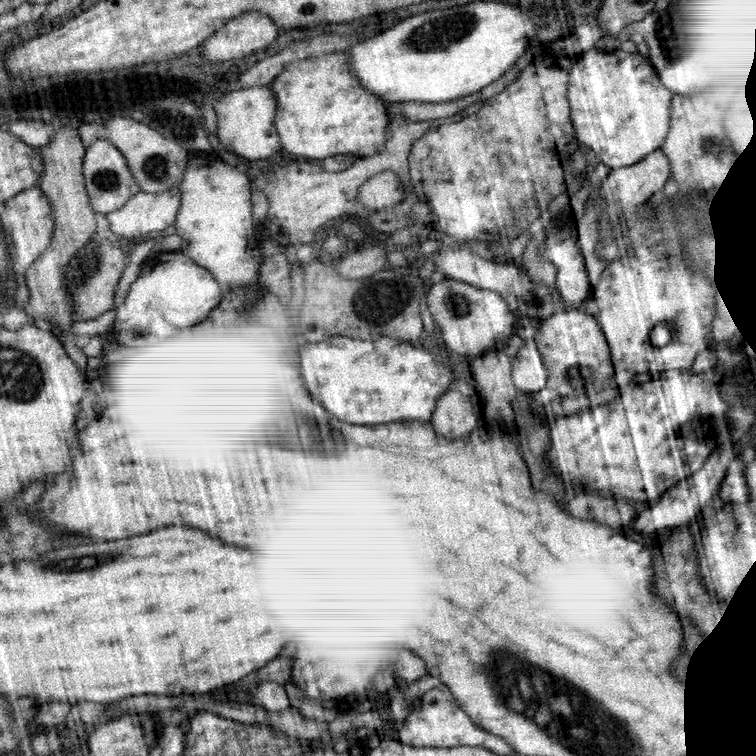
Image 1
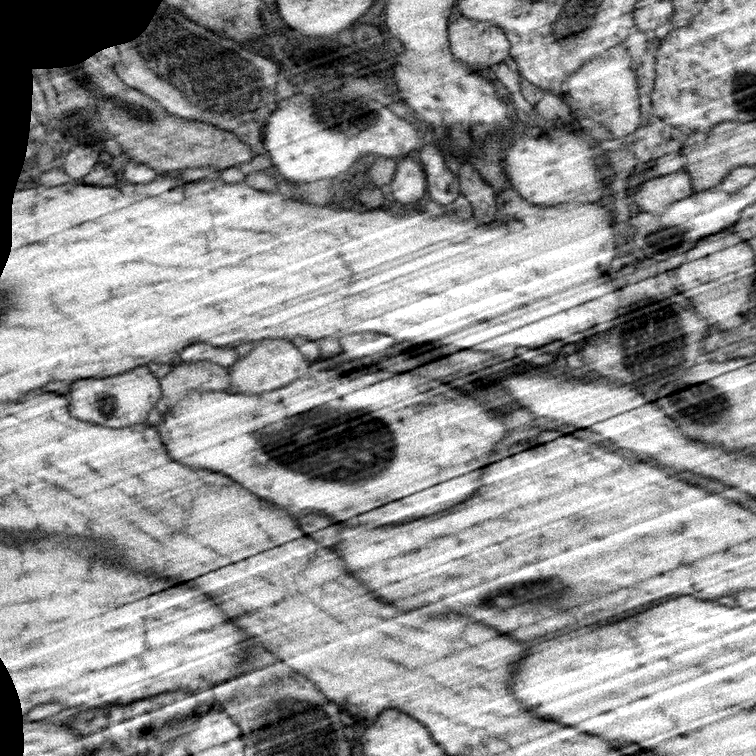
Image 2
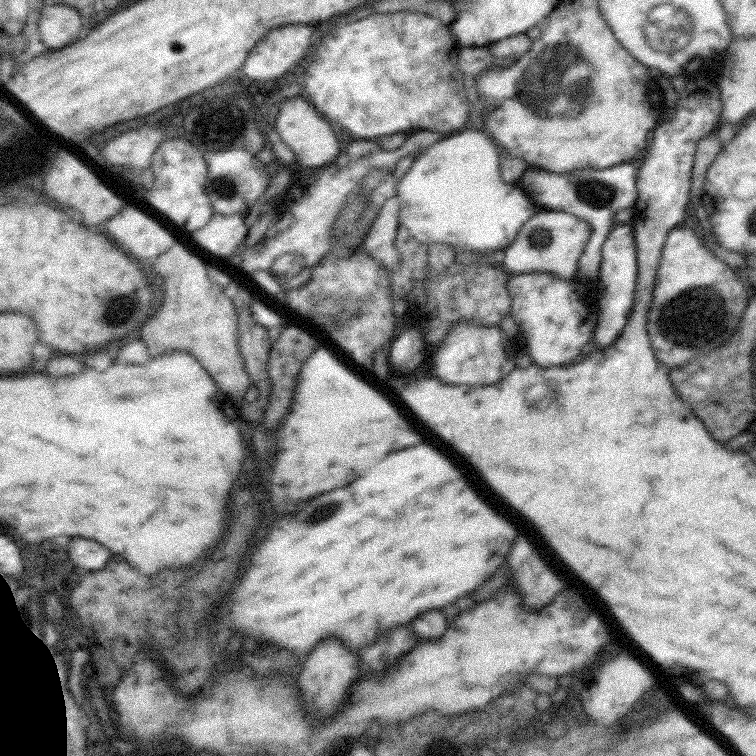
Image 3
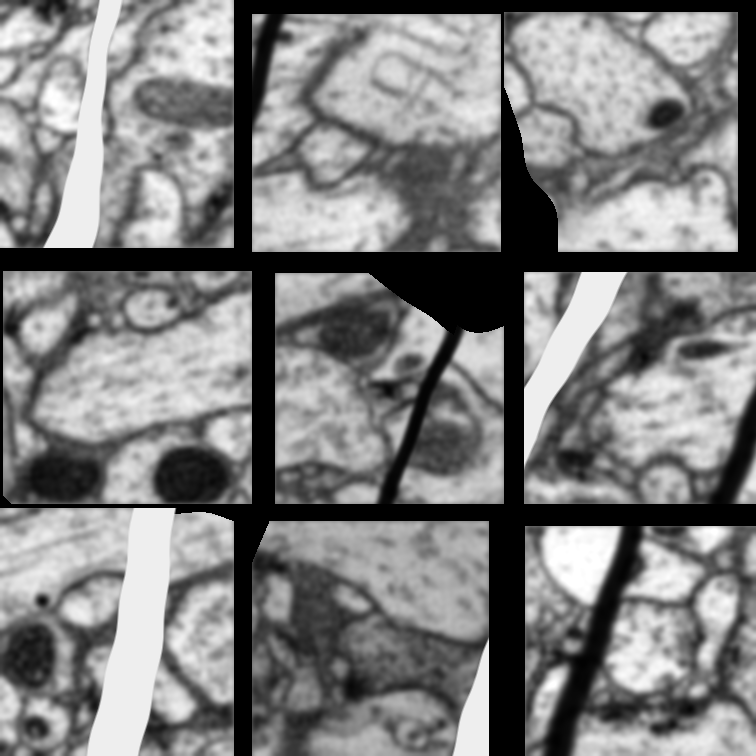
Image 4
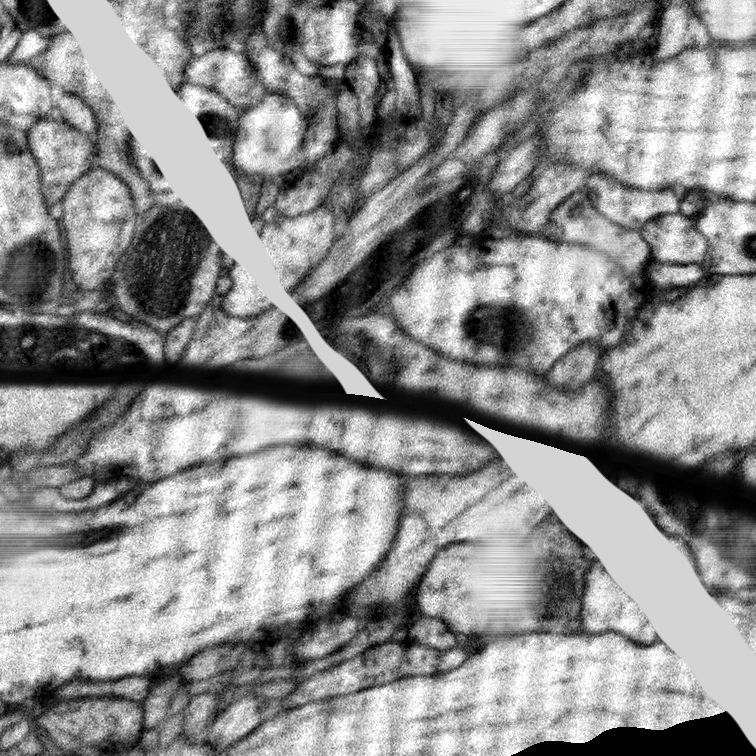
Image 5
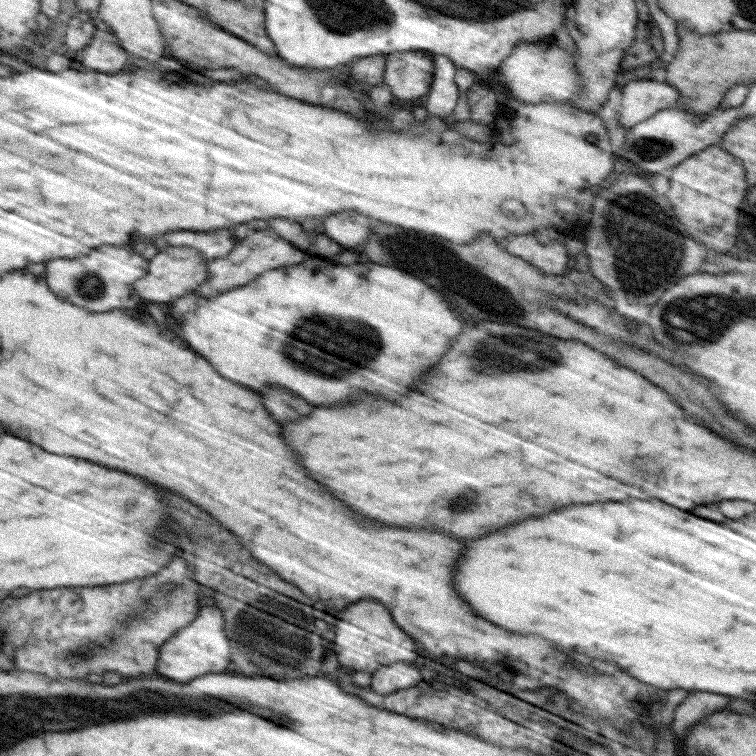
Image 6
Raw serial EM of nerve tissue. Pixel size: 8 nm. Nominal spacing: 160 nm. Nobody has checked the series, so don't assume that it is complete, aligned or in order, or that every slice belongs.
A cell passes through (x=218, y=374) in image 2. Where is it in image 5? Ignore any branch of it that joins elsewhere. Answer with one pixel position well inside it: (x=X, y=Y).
(x=674, y=239)

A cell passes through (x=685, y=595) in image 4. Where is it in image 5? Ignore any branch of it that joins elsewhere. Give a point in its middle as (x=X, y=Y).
(x=575, y=220)

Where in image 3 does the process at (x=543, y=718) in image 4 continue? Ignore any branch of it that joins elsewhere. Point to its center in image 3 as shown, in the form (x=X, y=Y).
(x=407, y=354)

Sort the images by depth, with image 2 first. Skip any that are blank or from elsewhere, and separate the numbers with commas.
2, 6, 5, 1, 3, 4

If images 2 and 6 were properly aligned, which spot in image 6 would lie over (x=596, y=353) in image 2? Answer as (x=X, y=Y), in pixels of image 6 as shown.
(x=589, y=259)

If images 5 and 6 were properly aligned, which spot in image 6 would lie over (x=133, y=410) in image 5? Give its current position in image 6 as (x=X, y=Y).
(x=687, y=443)

